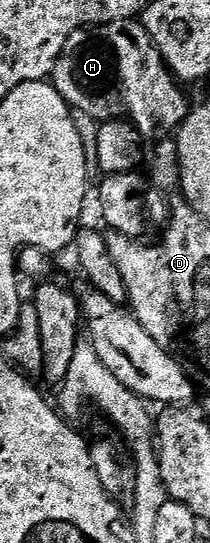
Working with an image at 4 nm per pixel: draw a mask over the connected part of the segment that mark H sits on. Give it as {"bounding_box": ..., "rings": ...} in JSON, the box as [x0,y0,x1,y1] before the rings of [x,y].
{"bounding_box":[53,19,193,135],"rings":[[[139,19],[114,21],[108,25],[79,29],[71,34],[55,61],[53,84],[72,110],[80,109],[85,116],[92,117],[95,123],[122,119],[131,122],[144,135],[155,133],[158,129],[178,130],[193,108],[192,102],[187,102],[187,93],[183,90],[186,88],[171,74]]]}

